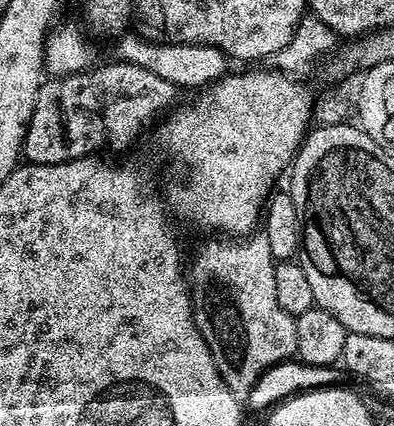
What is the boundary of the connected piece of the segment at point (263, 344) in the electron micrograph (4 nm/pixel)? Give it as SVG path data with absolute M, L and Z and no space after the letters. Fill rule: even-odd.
M251 233L245 237L210 237L207 243L202 243L198 247L198 252L194 255L194 260L188 263L188 286L190 288L190 305L194 312L194 324L196 329L204 337L212 357L216 361L216 369L228 385L228 389L240 401L246 401L252 393L253 386L260 381L260 377L266 370L278 363L293 360L296 355L296 325L295 316L289 315L284 309L280 309L280 301L276 301L276 277L274 276L274 264L276 260L268 249L268 237L264 233Z

